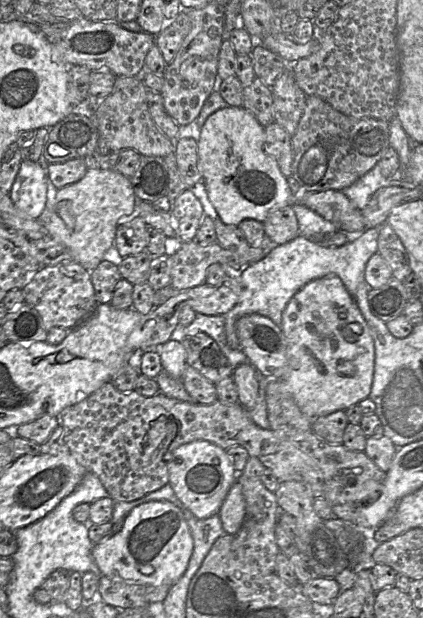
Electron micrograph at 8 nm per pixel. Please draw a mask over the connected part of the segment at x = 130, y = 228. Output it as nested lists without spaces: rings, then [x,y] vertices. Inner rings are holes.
[[[127,216],[119,221],[114,247],[122,259],[146,251],[148,238],[145,227],[146,223],[139,216]]]

